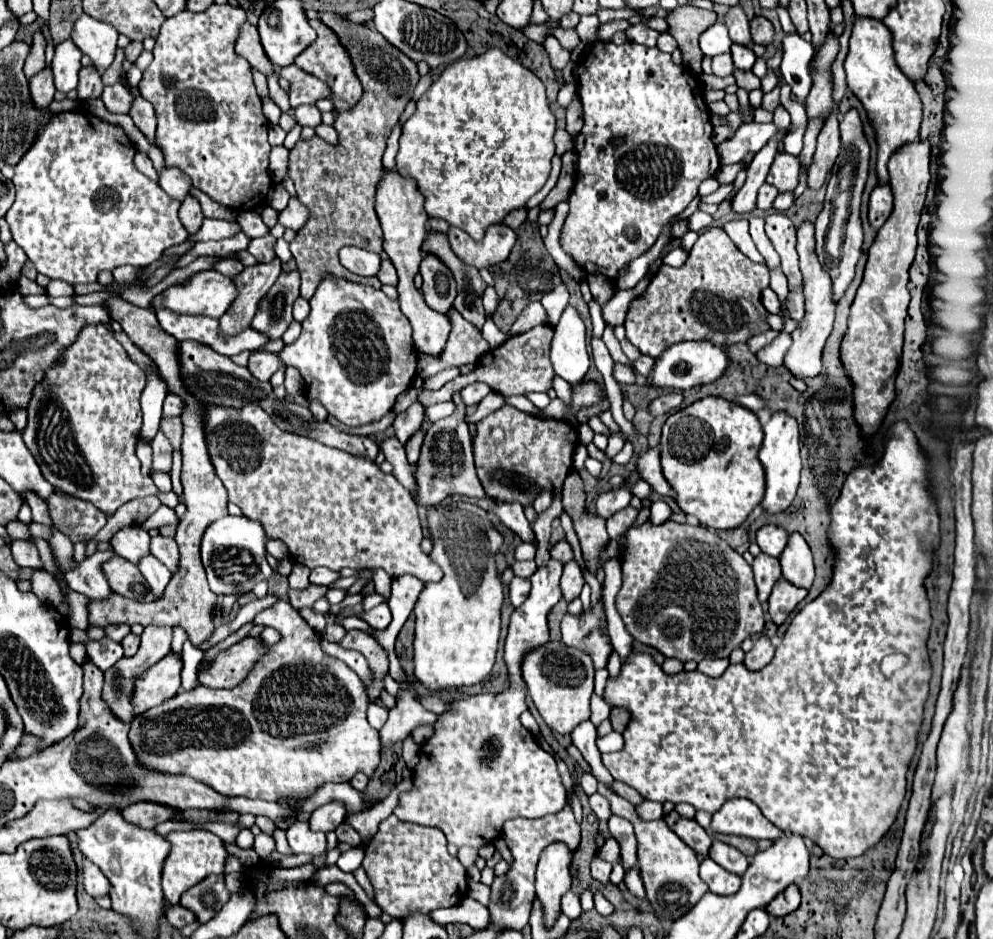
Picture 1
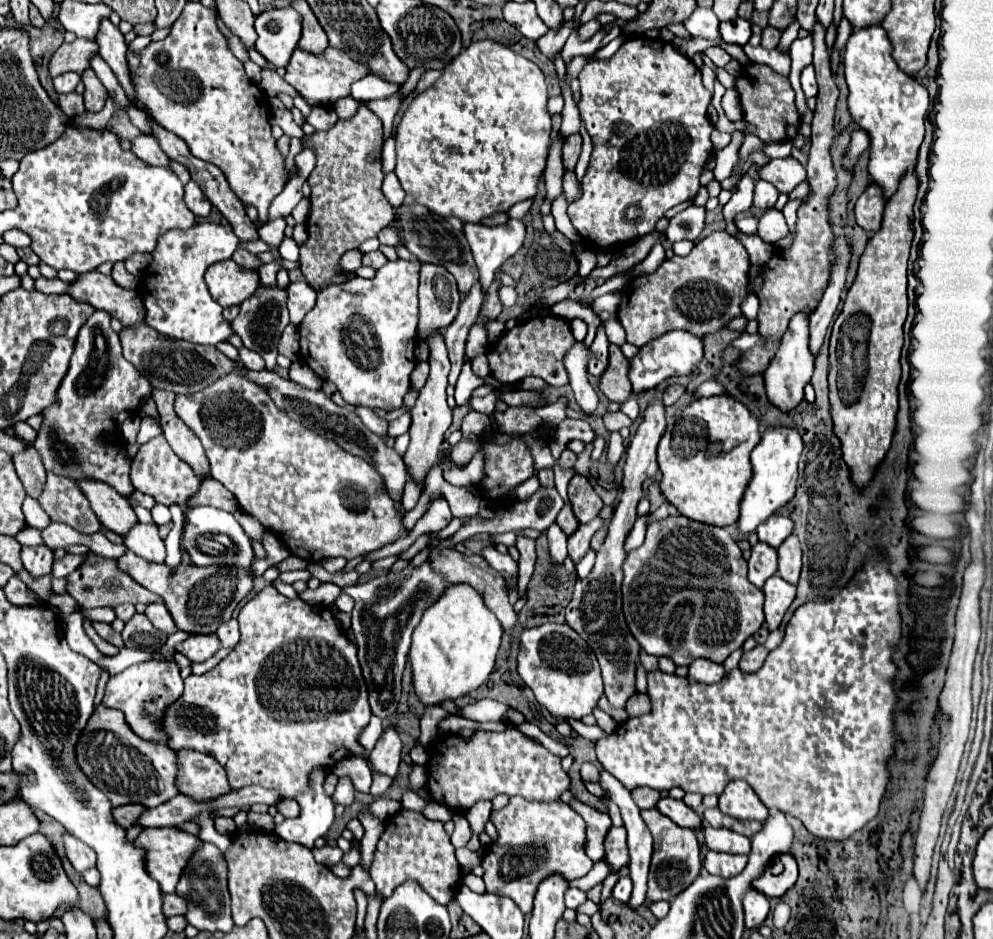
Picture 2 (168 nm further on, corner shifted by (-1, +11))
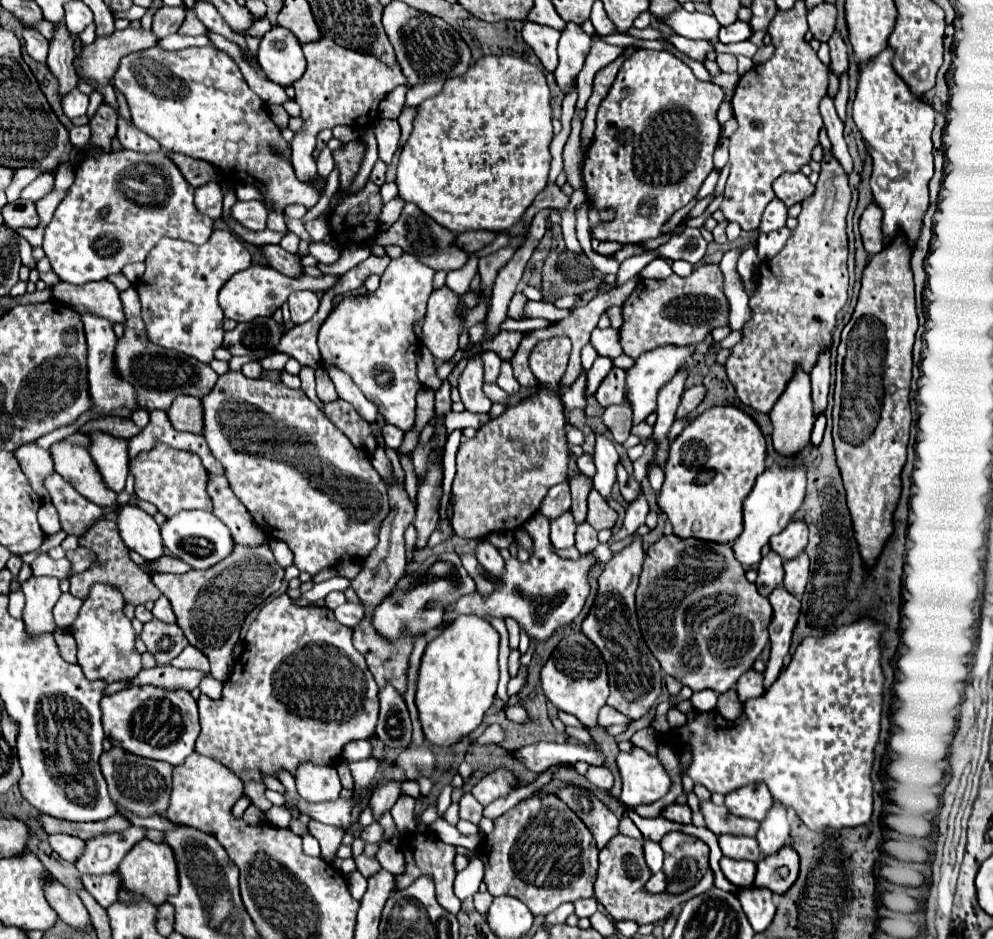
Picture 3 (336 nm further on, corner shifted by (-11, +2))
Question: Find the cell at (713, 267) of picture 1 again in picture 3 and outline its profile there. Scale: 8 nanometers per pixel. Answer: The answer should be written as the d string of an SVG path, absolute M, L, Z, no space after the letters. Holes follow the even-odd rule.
M706 263L688 277L670 275L668 279L640 279L636 291L622 305L624 323L620 327L622 349L632 359L662 345L698 345L716 327L728 325L728 299L724 295L724 275L720 265Z

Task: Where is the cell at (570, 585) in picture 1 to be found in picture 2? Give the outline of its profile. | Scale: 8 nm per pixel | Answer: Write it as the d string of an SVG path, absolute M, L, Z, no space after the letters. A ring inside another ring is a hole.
M594 518L594 520L590 520L588 524L580 524L580 526L576 528L576 532L568 538L568 554L570 554L570 558L572 558L574 562L578 562L578 560L586 554L586 550L590 548L590 538L592 538L592 534L602 526L602 522L604 522L604 520Z

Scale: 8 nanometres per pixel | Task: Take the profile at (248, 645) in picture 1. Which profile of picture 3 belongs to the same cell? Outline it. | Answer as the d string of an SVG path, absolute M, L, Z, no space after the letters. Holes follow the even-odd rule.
M188 645L176 659L172 659L170 665L178 667L178 669L198 669L202 673L208 673L210 671L208 657L200 649L196 649L192 645Z

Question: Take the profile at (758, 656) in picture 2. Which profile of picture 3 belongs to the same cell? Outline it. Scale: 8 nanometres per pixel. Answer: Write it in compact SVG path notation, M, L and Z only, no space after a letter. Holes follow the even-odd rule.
M756 669L746 671L736 683L736 691L738 691L740 701L762 695L764 693L764 673L760 673Z

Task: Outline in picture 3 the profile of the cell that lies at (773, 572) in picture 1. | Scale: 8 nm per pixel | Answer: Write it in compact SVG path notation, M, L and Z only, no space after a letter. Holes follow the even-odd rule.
M770 551L766 557L762 557L762 561L758 563L758 579L756 579L756 587L758 587L760 595L768 597L778 585L782 585L782 579L784 579L782 565L784 565L782 557L774 551Z

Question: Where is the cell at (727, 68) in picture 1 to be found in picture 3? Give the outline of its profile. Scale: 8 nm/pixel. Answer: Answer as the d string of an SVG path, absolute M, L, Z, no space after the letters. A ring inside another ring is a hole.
M720 53L716 57L716 63L718 67L724 71L724 73L734 73L738 69L738 61L736 61L736 55L728 55L728 53Z

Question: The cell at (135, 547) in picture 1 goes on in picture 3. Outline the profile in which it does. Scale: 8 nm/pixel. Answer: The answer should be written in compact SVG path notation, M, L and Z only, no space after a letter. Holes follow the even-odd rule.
M58 441L50 447L50 453L54 459L56 473L60 473L80 495L88 497L102 509L112 507L114 513L120 511L118 493L104 483L96 463L92 463L92 457L86 449L68 441Z

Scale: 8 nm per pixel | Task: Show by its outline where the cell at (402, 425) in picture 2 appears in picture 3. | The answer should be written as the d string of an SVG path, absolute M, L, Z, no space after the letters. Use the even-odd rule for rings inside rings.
M384 425L384 443L386 443L386 447L398 449L402 445L402 439L404 439L404 431L400 431L394 425Z

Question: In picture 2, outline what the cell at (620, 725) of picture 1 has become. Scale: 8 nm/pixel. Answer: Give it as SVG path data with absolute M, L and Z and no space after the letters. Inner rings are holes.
M634 694L626 704L628 716L642 716L650 712L650 700L646 694Z

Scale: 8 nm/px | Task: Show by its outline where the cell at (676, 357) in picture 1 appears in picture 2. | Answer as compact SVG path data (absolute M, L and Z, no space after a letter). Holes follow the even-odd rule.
M672 330L662 334L662 338L654 338L654 342L648 342L638 350L638 354L630 360L630 384L634 394L642 394L646 390L656 388L662 380L670 376L686 376L690 374L698 362L702 360L702 340L694 334L688 334L684 330Z

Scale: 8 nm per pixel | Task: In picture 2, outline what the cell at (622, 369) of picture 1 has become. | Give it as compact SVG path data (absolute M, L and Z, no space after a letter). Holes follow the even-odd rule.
M601 323L597 329L596 337L590 346L590 366L586 368L588 374L600 376L608 366L608 342L604 336L604 326Z

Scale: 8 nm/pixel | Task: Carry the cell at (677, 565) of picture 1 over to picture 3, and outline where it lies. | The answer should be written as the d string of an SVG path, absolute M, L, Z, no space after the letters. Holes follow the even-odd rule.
M662 535L648 547L636 591L636 611L644 641L666 673L676 677L682 685L688 685L692 691L714 689L718 693L732 689L740 675L760 657L768 643L768 623L772 619L770 601L744 577L744 567L728 543L694 537L680 539L678 535Z

